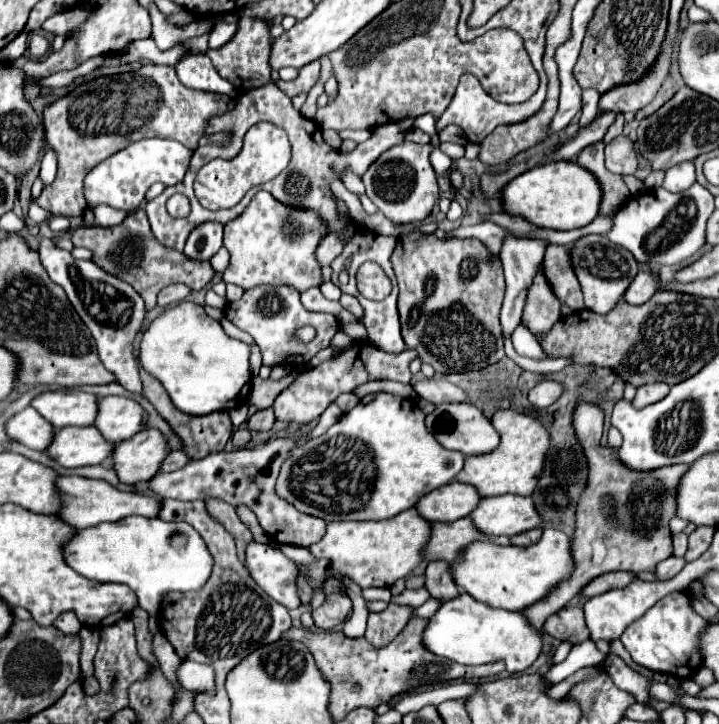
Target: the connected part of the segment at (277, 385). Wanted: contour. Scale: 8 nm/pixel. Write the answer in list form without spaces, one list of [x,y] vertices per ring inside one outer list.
[[[292,371],[290,375],[286,375],[280,381],[254,377],[252,379],[252,391],[250,391],[250,397],[248,397],[248,405],[254,405],[256,409],[268,409],[268,407],[272,407],[274,399],[280,395],[280,391],[284,391],[296,379],[296,375],[298,373]]]

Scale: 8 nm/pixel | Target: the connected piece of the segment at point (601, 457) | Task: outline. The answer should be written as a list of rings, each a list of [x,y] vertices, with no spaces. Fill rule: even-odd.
[[[580,401],[576,405],[572,425],[574,425],[582,451],[586,453],[586,463],[588,463],[586,489],[582,491],[582,501],[578,503],[576,529],[570,541],[570,549],[574,557],[574,573],[566,581],[562,581],[562,585],[556,585],[550,597],[546,597],[546,601],[538,601],[538,605],[530,605],[530,609],[522,611],[522,615],[528,617],[528,621],[532,621],[532,625],[536,625],[538,631],[542,631],[546,617],[554,615],[554,611],[558,613],[560,609],[564,609],[568,601],[574,595],[578,595],[580,589],[586,583],[590,583],[594,577],[608,571],[630,571],[630,573],[654,571],[656,563],[672,555],[672,535],[670,535],[668,523],[676,515],[674,495],[676,495],[678,479],[688,469],[688,465],[672,465],[672,467],[662,467],[650,473],[628,471],[616,459],[616,451],[600,446],[604,414],[593,402]],[[606,495],[616,499],[618,525],[602,517],[600,499]]]

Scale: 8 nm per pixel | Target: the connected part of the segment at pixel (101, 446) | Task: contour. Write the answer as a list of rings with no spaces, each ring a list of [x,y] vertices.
[[[92,425],[66,427],[54,433],[46,453],[62,467],[84,467],[108,461],[112,445]]]

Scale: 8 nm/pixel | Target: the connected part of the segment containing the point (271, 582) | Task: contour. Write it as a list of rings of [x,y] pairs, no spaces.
[[[250,541],[246,545],[246,569],[250,577],[286,609],[300,607],[296,577],[300,575],[296,563],[290,561],[280,549]]]

